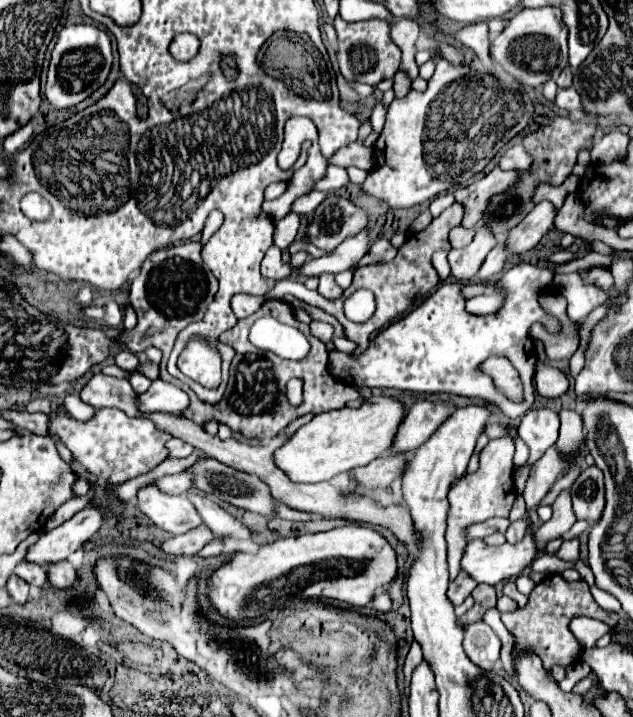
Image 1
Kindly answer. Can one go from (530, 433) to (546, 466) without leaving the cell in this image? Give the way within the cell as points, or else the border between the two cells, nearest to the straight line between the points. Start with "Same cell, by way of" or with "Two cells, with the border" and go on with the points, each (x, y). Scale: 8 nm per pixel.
Two cells, with the border (529, 509), (525, 507), (523, 491), (527, 484), (527, 479), (530, 477), (532, 466), (544, 456), (546, 450), (555, 446)

